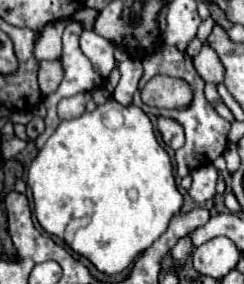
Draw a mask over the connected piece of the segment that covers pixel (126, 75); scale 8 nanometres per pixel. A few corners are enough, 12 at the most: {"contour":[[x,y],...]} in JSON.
{"contour":[[139,60],[119,62],[121,80],[113,98],[121,106],[133,104],[143,76]]}

